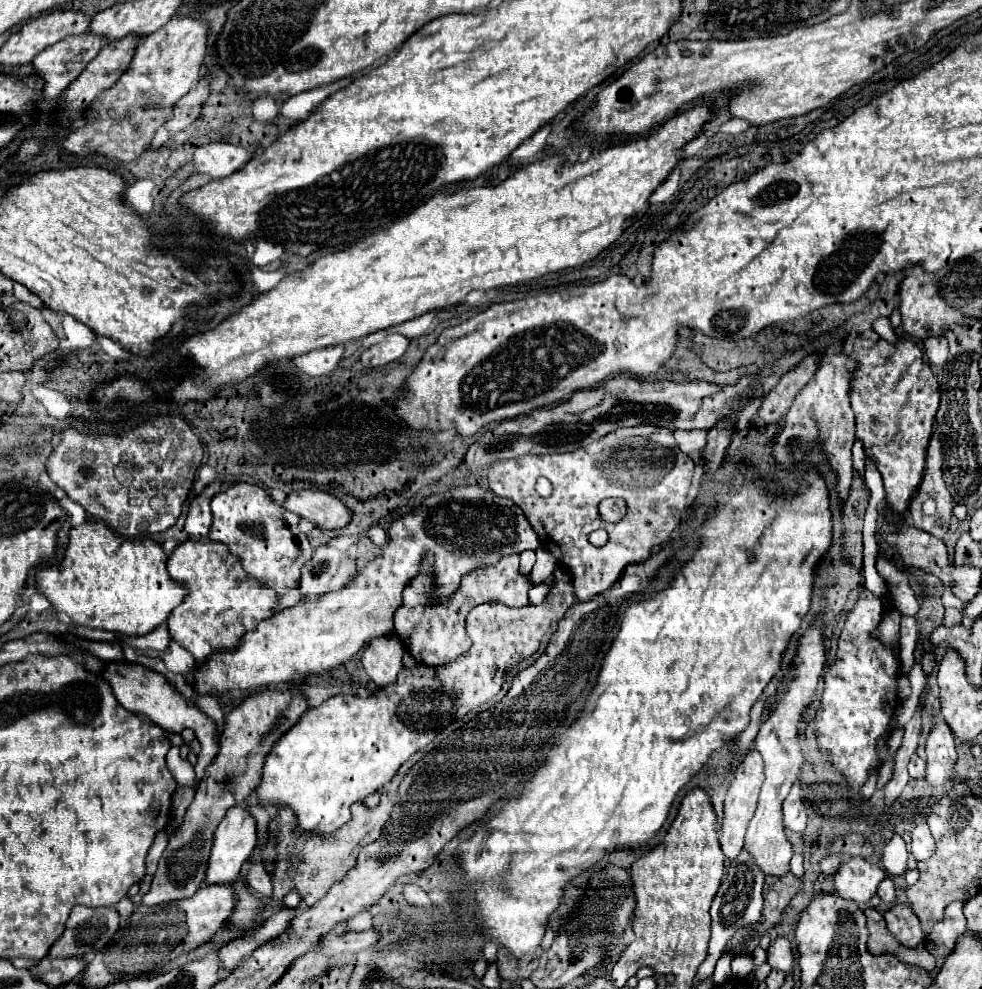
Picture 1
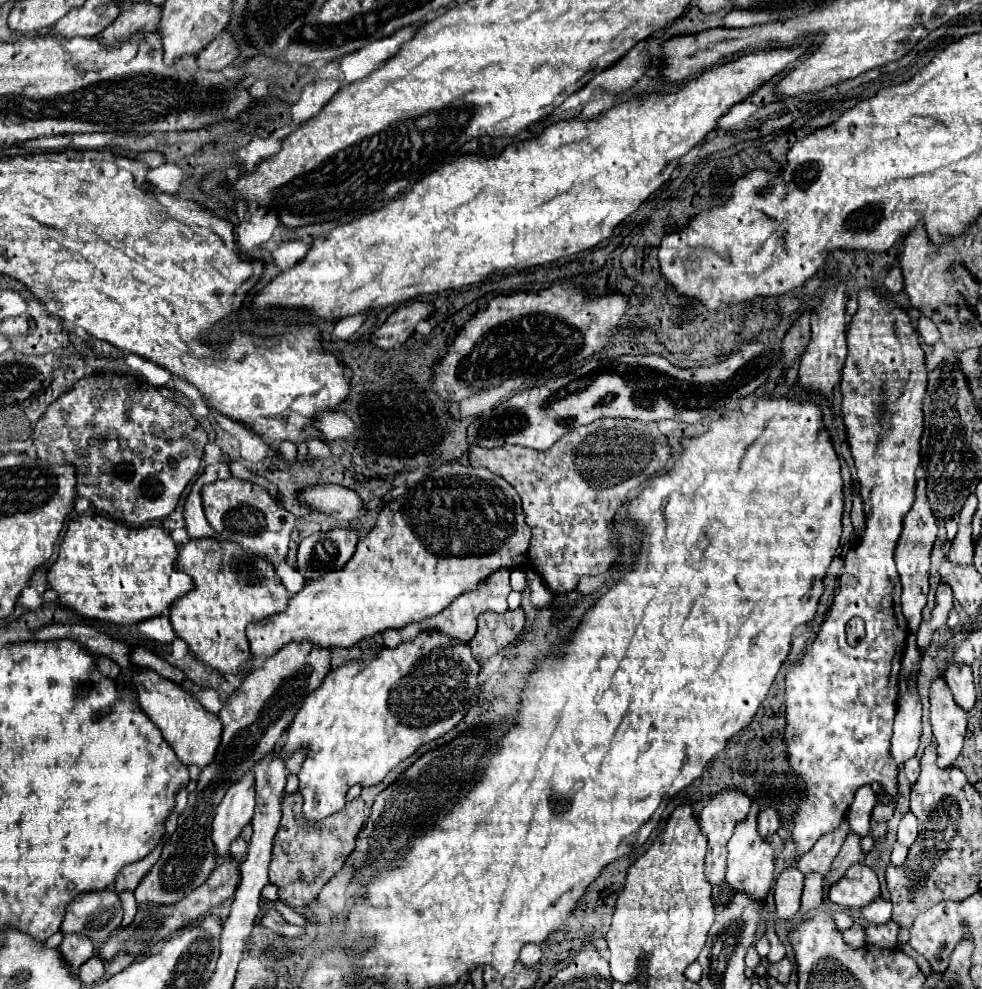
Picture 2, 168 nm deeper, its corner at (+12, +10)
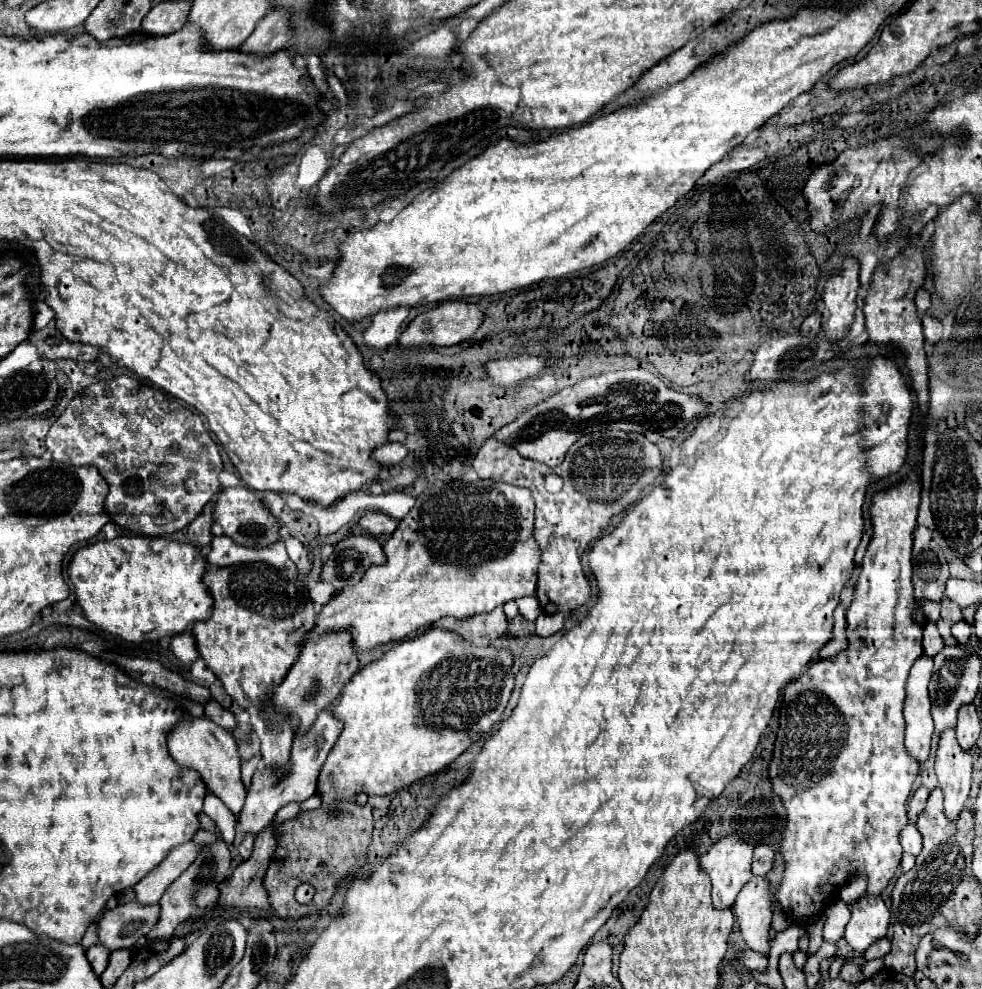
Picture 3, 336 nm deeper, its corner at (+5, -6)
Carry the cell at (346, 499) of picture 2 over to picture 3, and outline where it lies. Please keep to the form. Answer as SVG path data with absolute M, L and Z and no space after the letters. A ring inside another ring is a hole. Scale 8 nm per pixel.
M367 512L361 522L359 522L371 536L381 536L381 534L387 534L391 536L395 532L395 528L399 526L399 520L397 518L391 518L387 514L381 514L381 512Z

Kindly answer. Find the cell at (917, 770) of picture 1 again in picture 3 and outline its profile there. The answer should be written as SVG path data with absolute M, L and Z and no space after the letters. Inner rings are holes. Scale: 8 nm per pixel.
M921 786L921 788L913 794L913 798L911 798L909 806L907 806L907 814L909 814L909 822L911 822L911 824L915 824L915 822L917 822L917 816L925 810L927 796L929 796L929 792L925 790L925 786Z

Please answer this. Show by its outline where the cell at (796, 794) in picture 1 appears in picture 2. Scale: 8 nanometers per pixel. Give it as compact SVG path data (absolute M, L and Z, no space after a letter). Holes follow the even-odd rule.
M768 806L766 810L762 810L758 816L758 828L764 838L774 834L780 828L780 812L774 806Z

